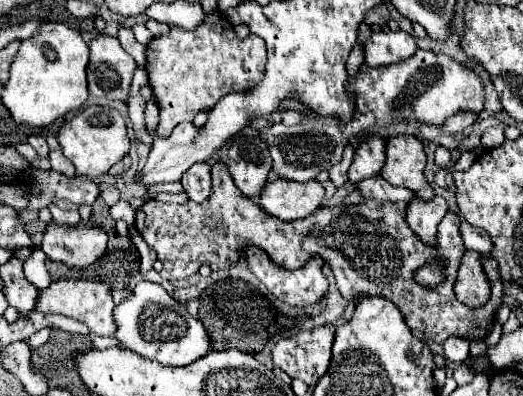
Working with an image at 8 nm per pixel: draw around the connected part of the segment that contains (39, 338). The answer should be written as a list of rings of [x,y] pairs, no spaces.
[[[46,327],[46,329],[40,329],[40,331],[36,331],[36,333],[32,333],[28,339],[26,339],[26,343],[28,343],[28,347],[32,347],[32,349],[36,349],[36,347],[40,347],[40,345],[44,345],[46,341],[50,339],[50,329]]]

